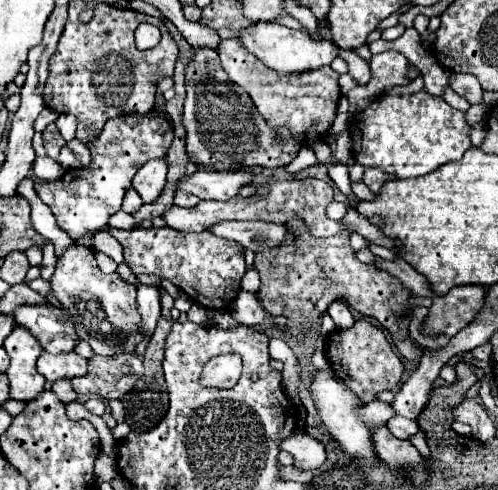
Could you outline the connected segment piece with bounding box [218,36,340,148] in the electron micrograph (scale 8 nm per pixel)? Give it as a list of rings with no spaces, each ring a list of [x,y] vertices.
[[[238,36],[230,40],[220,40],[218,54],[224,72],[230,76],[232,82],[240,84],[256,104],[260,116],[274,128],[288,128],[292,138],[298,140],[300,146],[314,148],[316,142],[320,142],[320,134],[314,130],[322,130],[322,140],[328,136],[332,122],[336,118],[336,104],[340,98],[340,86],[338,86],[338,72],[334,72],[330,66],[304,72],[304,74],[278,74],[270,68],[266,68],[254,54],[246,52],[242,48],[242,42]]]

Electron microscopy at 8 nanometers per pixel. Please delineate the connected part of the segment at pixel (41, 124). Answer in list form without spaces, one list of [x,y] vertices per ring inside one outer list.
[[[44,108],[40,114],[38,114],[38,118],[36,118],[36,122],[34,122],[34,130],[36,132],[42,132],[50,122],[54,122],[58,118],[58,114],[56,112],[52,112],[50,108]]]

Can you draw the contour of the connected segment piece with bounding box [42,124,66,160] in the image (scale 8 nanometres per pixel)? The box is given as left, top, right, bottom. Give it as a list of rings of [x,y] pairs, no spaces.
[[[50,124],[44,132],[42,132],[42,138],[44,138],[44,146],[46,146],[46,152],[48,152],[48,156],[50,158],[58,158],[58,152],[60,152],[60,148],[66,144],[64,140],[62,140],[62,136],[58,134],[58,130],[56,130],[56,124]]]

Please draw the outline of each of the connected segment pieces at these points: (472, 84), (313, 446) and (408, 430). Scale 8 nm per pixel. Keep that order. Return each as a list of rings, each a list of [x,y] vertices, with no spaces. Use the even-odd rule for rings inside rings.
[[[452,74],[450,76],[450,86],[454,88],[456,94],[464,96],[470,104],[480,104],[482,102],[482,86],[478,80],[470,74]]]
[[[294,432],[288,438],[284,438],[280,450],[292,454],[294,466],[298,470],[316,470],[322,468],[322,464],[326,462],[324,446],[304,432]]]
[[[398,414],[392,416],[386,426],[396,438],[410,438],[410,436],[414,436],[418,432],[416,420],[410,420],[410,418],[404,418],[404,416],[398,416]]]

